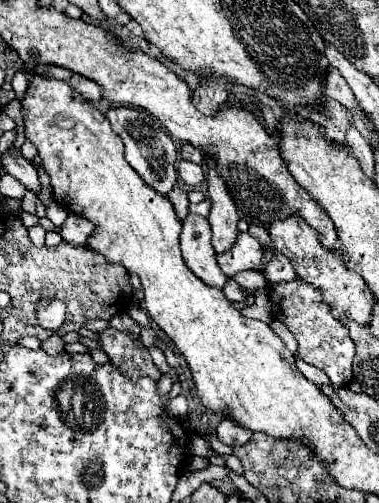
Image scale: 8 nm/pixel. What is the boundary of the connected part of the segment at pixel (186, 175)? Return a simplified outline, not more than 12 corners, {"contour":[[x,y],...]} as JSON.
{"contour":[[189,160],[177,162],[177,174],[187,186],[203,180],[201,166]]}

